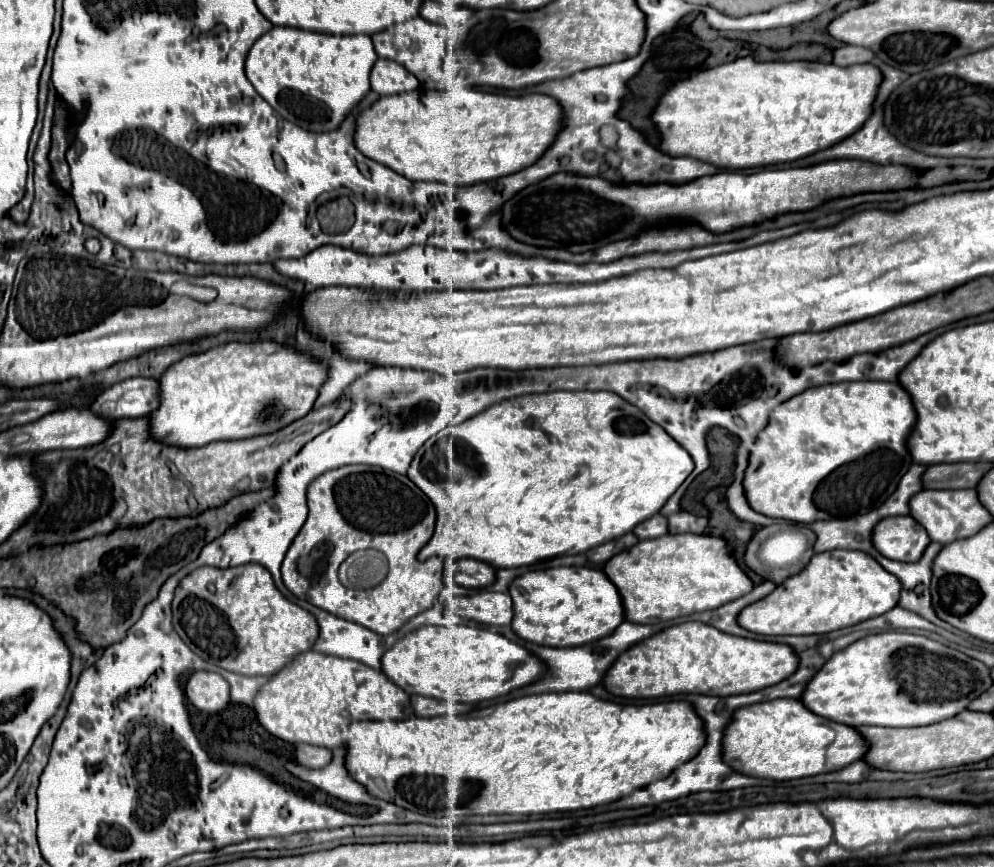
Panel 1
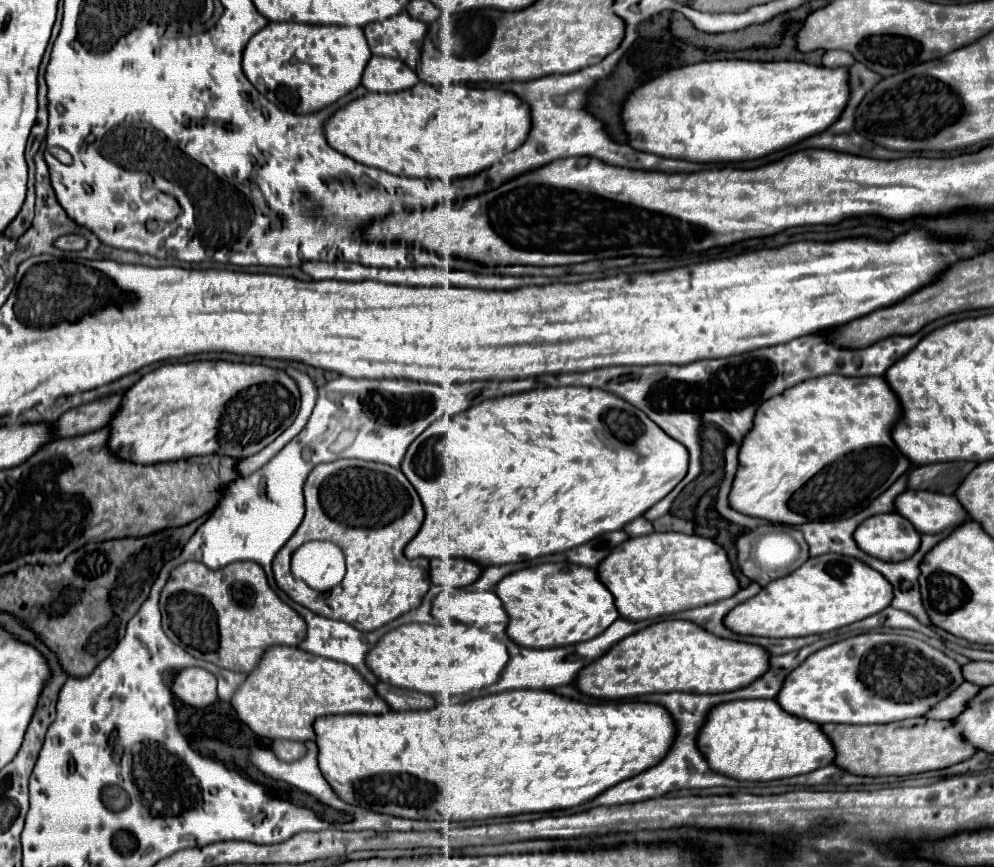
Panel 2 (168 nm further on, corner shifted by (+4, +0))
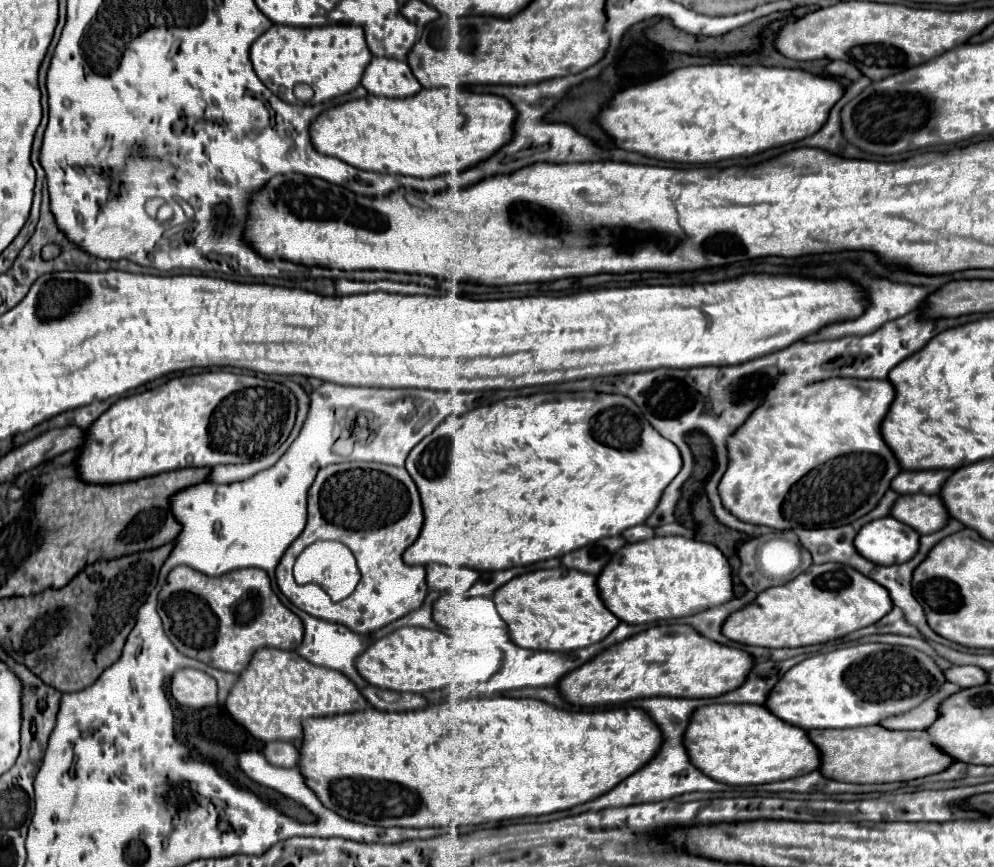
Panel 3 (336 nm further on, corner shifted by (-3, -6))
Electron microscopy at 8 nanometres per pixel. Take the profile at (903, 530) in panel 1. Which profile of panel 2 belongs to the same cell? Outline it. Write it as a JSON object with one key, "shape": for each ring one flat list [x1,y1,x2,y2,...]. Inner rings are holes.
{"shape":[[896,512,866,518,856,528,854,538,866,554,890,562,910,558,920,546,920,534,916,528]]}

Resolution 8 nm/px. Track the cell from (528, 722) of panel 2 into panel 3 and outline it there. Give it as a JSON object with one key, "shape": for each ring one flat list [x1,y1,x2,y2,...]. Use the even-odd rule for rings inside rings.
{"shape":[[495,696,495,698,471,698,459,702,443,702,437,706,427,706,423,710,413,712,379,712,375,708,353,712,353,714,337,714,325,718,307,718,303,722,305,738,301,748,299,766,305,774,307,786,319,796,319,800,339,812,343,818,375,824,375,826,403,826,403,828,427,828,427,826,463,826,463,824,485,824,485,822,501,822,509,818,521,816,541,816,559,810,569,810,577,804,585,804,587,800,595,800,615,788,615,784,623,782,627,776,635,774,635,770,643,768,661,747,663,736,659,726,653,724,651,716,635,706,617,706,607,710,591,710,591,712,573,712,561,710,547,702,533,700,533,698,509,698,509,696]]}

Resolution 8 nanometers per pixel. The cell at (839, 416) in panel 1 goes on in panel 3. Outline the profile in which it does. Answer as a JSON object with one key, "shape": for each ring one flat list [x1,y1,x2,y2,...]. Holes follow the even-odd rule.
{"shape":[[829,378,825,382,815,382,811,386,805,386,799,394,781,396,777,400,769,400,767,404,761,404,759,410,751,414,747,424,735,432,729,440,729,468,719,484,719,494,723,500,723,506,733,514,739,516,739,520,759,526,769,526,775,530,791,530,791,528,831,528,831,526,843,526,851,524,853,520,865,516,869,510,877,506,877,502,883,498,883,494,891,488,891,480,901,472,899,460,895,458,893,450,887,446,881,434,881,422,885,414,889,412,889,406,895,398,893,384,889,380,851,380,851,378]]}

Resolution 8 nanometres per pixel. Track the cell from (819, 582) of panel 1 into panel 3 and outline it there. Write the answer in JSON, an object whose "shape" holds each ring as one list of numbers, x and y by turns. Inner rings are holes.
{"shape":[[813,564,791,582,763,590,753,604,733,612,723,634,739,644,763,648,797,648,843,638,859,628,871,626,889,614,893,600,889,592,865,574,845,564]]}

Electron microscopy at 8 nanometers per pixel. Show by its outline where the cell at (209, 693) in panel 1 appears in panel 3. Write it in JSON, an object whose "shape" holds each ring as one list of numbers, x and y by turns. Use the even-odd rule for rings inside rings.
{"shape":[[183,668,171,680,171,696,181,706,209,708,217,704,217,682,201,670]]}

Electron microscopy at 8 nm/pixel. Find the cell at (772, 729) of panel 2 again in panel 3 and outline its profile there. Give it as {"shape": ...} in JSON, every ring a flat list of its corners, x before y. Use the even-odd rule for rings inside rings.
{"shape":[[709,704,693,712,685,732,691,762,709,778,731,786,767,784,819,770,819,748,799,726,777,718,765,706]]}

